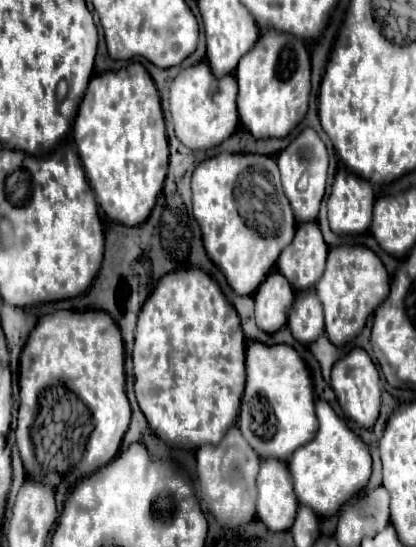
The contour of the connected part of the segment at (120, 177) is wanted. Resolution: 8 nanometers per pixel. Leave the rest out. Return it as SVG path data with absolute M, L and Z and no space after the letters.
M139 62L119 72L105 72L91 78L75 118L73 138L101 210L113 222L125 226L143 224L167 176L169 144L159 92Z

